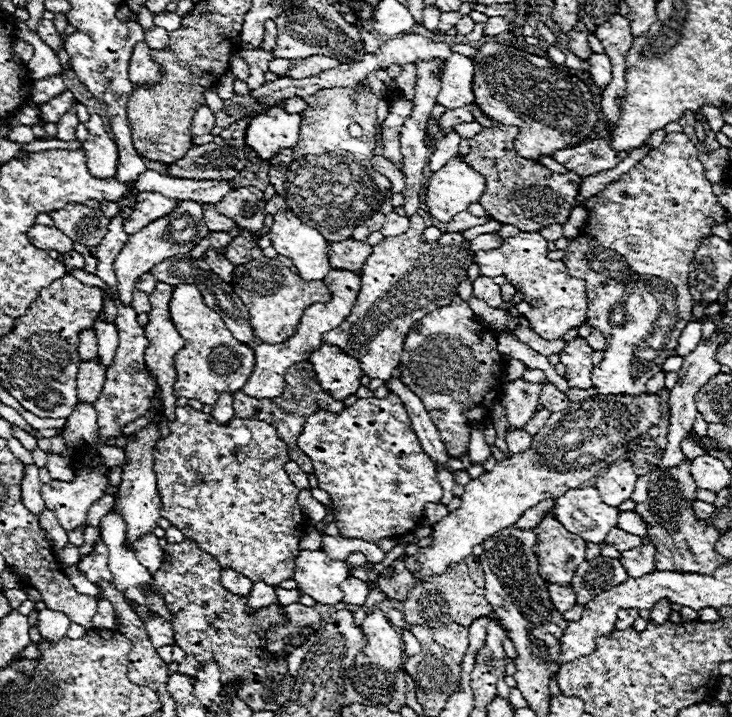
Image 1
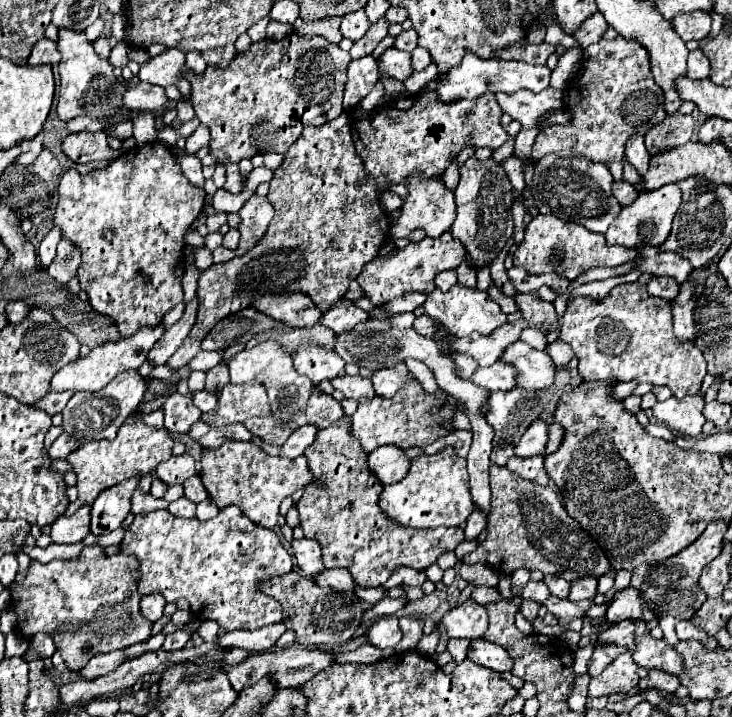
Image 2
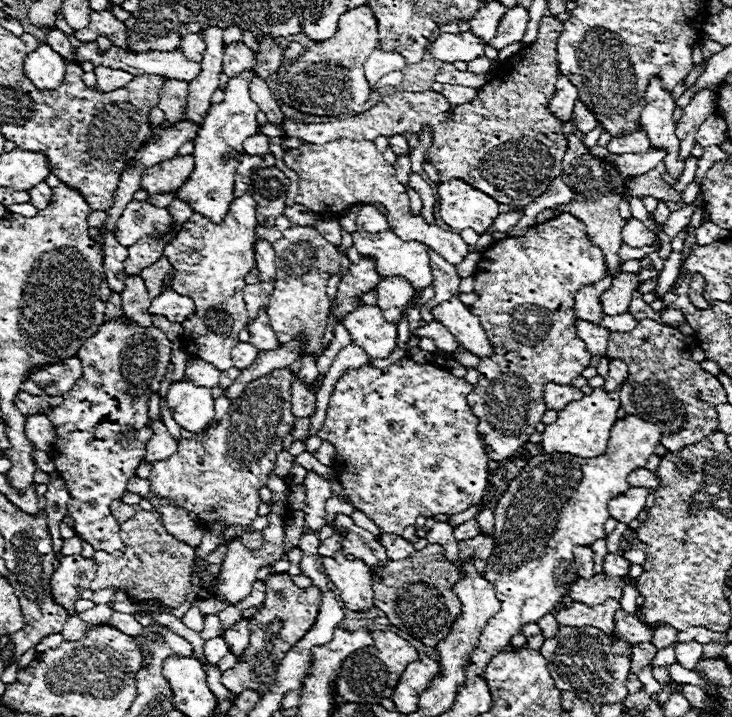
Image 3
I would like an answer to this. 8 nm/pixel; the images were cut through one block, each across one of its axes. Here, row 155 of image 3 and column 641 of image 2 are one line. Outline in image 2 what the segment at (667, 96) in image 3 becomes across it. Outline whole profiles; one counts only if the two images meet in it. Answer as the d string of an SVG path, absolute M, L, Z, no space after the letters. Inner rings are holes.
M626 650L620 654L600 676L590 680L588 696L610 696L614 692L630 692L640 678L644 678L648 672L642 670L634 658L632 652Z

